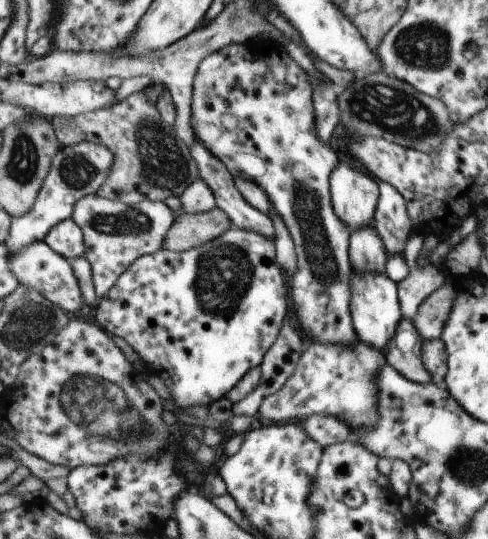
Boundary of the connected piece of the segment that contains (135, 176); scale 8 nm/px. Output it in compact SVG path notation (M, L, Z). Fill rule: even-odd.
M149 86L139 93L131 94L122 102L105 109L71 117L55 116L49 120L62 147L69 147L82 141L90 141L105 146L111 152L112 168L105 183L98 189L96 194L107 199L116 199L127 205L142 202L143 199L165 202L170 197L179 198L199 178L198 169L190 156L188 147L185 142L175 136L174 126L166 124L160 118L156 104L148 100L148 96L144 93L147 88Z

